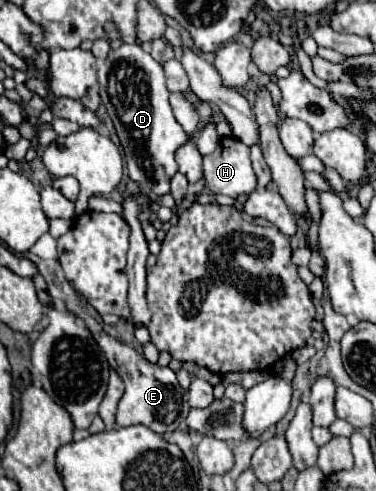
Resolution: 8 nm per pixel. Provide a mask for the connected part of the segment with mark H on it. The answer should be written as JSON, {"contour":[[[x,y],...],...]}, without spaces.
{"contour":[[[223,137],[211,155],[203,157],[205,185],[215,195],[249,195],[257,187],[257,179],[249,159],[249,147],[235,137]]]}

